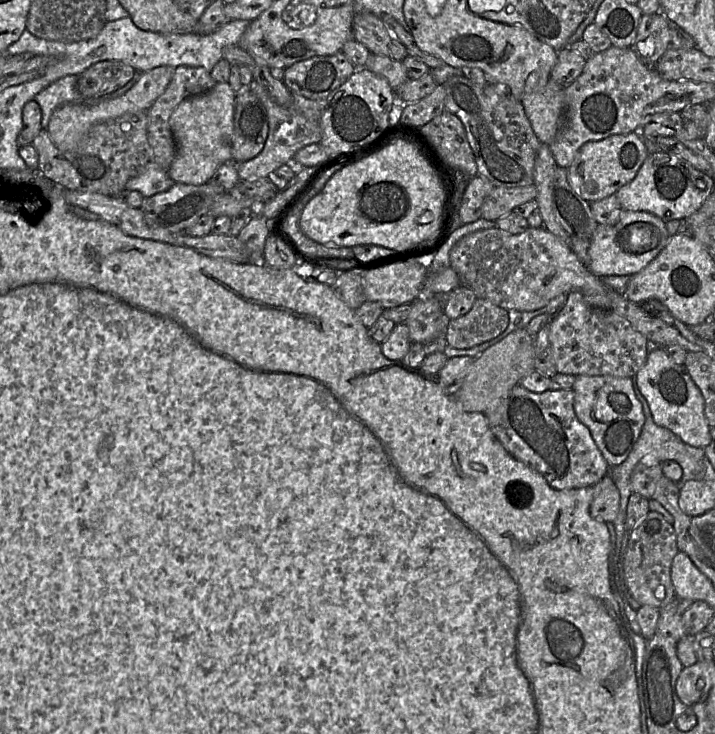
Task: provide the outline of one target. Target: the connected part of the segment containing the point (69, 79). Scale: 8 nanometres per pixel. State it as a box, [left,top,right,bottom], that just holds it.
[34,75,104,129]

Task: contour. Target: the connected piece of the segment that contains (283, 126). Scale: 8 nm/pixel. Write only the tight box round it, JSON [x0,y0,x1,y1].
[237,79,327,181]

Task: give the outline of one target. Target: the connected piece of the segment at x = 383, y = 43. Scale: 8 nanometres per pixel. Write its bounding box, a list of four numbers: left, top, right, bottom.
[352,11,408,61]

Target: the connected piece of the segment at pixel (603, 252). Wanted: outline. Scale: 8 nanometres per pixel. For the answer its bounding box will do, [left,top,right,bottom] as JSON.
[588,209,669,277]

